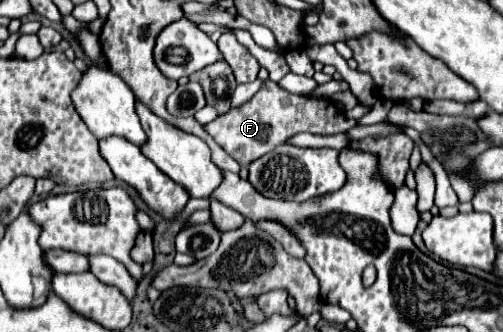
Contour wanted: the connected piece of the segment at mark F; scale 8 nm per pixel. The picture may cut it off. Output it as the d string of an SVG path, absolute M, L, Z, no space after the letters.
M266 79L262 81L260 91L242 107L230 109L228 113L220 115L216 121L206 125L206 131L218 141L218 145L234 157L240 165L248 165L254 159L270 153L276 145L286 143L290 137L308 131L316 135L332 135L332 133L346 133L352 129L356 121L346 119L346 115L332 105L330 99L324 97L304 97L304 95L292 95L284 91L278 83Z

